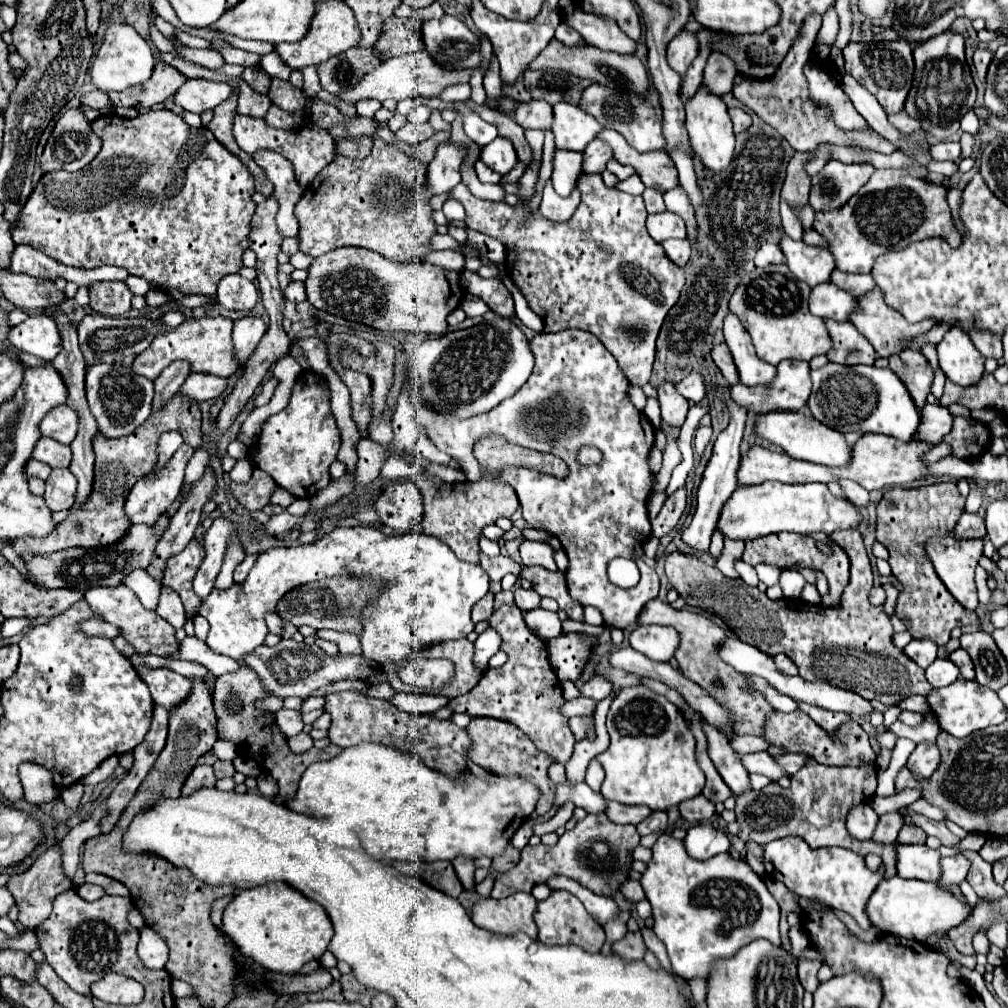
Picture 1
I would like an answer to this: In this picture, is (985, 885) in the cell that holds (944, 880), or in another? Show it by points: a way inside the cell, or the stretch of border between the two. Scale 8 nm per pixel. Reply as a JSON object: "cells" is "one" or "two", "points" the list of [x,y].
{"cells":"two","points":[[961,853],[963,856],[966,856],[970,860],[970,870],[968,871],[966,880]]}

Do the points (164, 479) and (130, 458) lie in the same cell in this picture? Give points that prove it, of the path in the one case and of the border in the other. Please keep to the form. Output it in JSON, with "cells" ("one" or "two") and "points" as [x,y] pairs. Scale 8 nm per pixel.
{"cells":"two","points":[[132,524],[124,511],[125,500],[129,495],[130,489],[137,483],[137,480],[155,469]]}

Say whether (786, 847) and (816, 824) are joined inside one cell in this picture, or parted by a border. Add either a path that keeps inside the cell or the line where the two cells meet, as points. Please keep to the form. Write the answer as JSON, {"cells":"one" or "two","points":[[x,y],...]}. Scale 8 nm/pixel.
{"cells":"two","points":[[761,845],[768,844],[773,840],[786,838],[787,836],[798,836],[814,849],[824,847],[847,848],[847,850],[852,850],[865,858]]}

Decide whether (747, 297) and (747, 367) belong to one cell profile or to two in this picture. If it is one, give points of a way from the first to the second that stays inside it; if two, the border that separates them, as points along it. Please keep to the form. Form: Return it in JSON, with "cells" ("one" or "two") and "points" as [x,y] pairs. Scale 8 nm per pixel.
{"cells":"two","points":[[729,313],[733,313],[743,323],[745,330],[747,330],[751,337],[757,356],[767,362],[767,364],[777,367]]}

